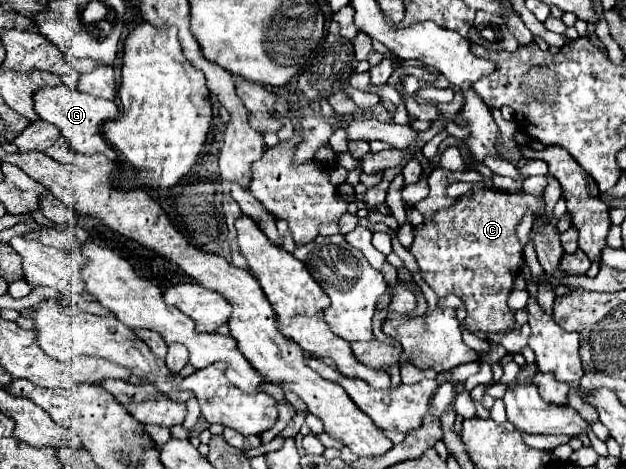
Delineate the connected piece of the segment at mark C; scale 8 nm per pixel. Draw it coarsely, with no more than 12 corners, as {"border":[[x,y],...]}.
{"border":[[478,189],[414,231],[410,253],[470,331],[514,327],[516,235],[540,195]]}

